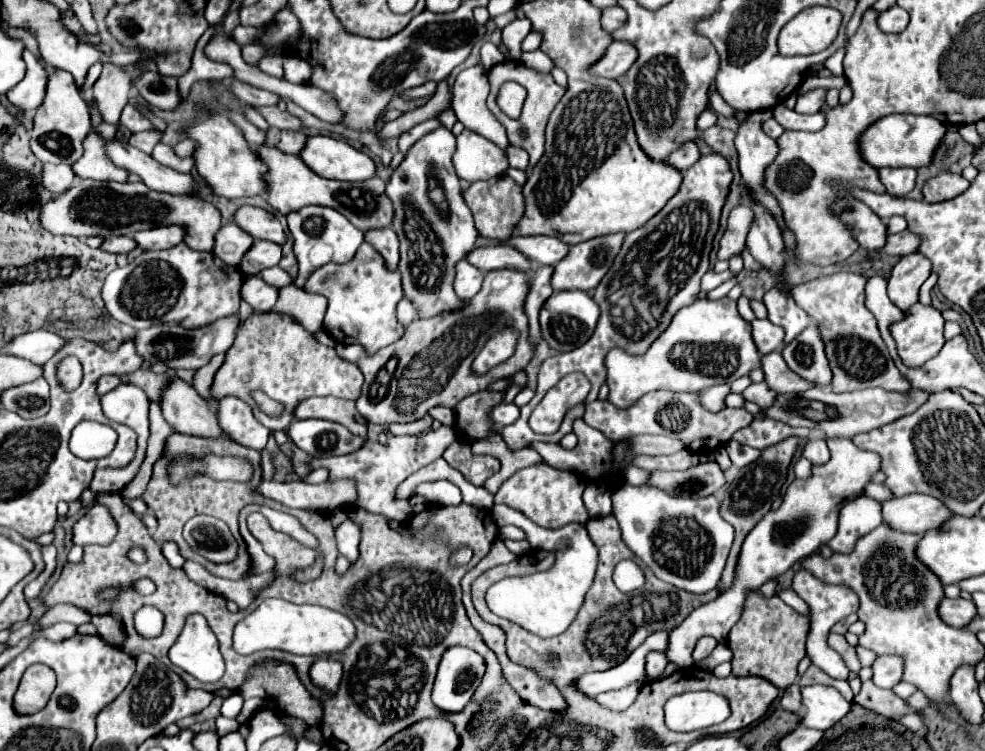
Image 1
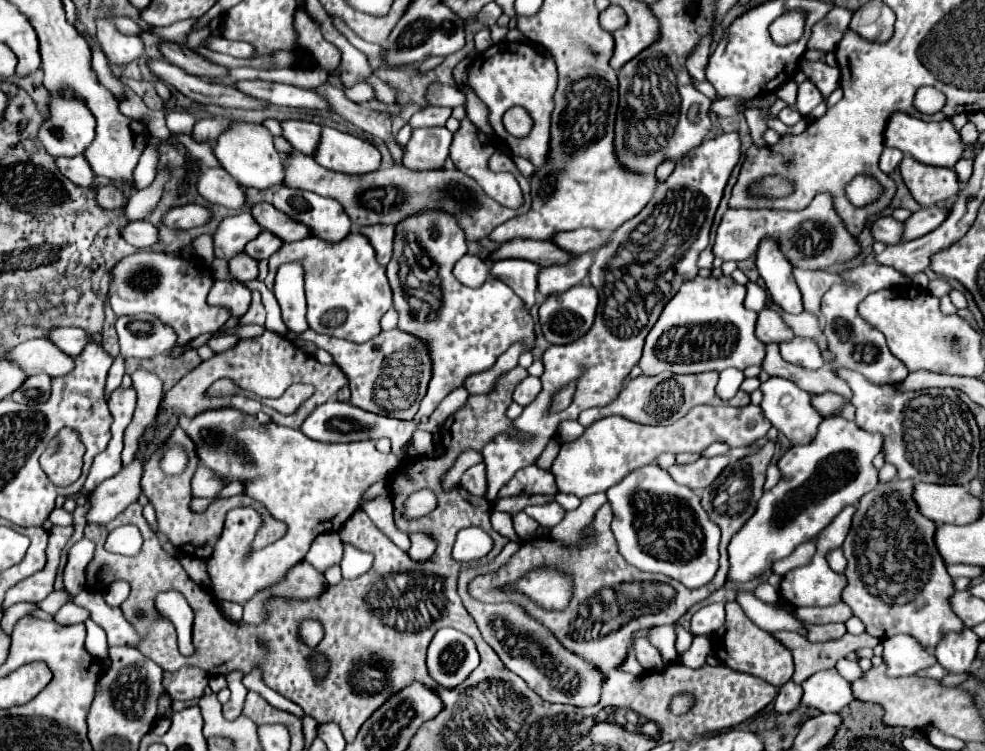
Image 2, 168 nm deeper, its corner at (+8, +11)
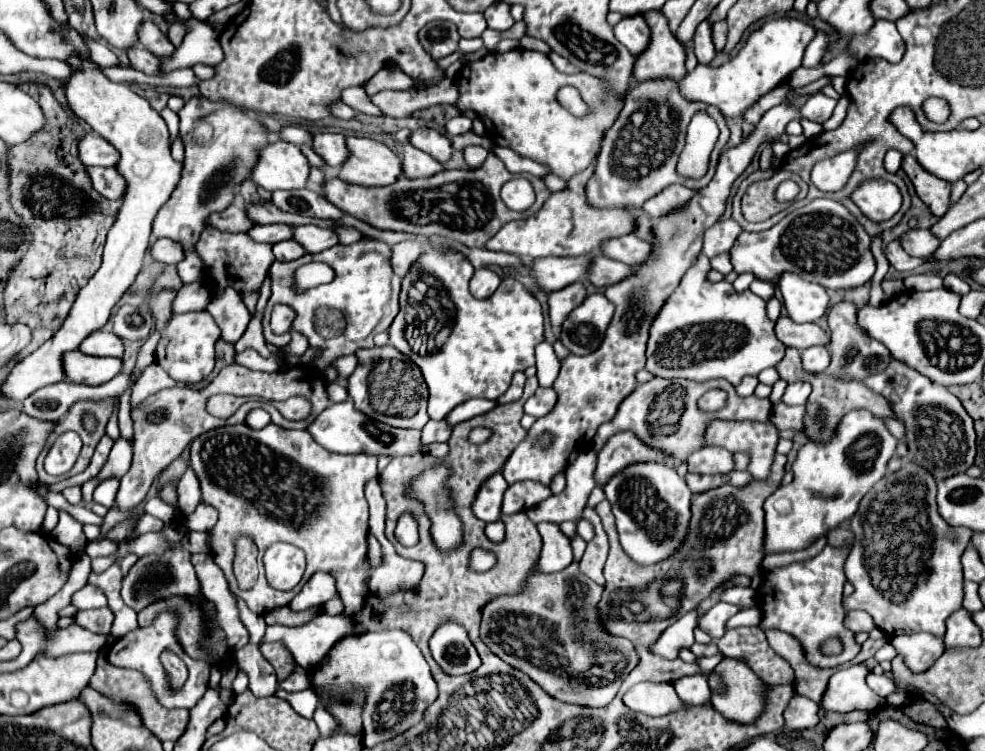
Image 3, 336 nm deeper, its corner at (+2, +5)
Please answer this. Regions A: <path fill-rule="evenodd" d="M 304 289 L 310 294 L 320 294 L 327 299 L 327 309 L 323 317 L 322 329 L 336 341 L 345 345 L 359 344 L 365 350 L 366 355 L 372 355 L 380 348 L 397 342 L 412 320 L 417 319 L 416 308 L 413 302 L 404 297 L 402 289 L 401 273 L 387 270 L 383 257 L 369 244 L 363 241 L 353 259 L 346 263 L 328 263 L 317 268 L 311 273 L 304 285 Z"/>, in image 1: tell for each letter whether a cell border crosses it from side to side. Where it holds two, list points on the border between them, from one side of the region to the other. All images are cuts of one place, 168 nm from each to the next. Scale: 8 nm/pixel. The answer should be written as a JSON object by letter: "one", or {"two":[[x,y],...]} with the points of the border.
{"A":{"two":[[404,297],[395,308],[396,319],[403,327]]}}

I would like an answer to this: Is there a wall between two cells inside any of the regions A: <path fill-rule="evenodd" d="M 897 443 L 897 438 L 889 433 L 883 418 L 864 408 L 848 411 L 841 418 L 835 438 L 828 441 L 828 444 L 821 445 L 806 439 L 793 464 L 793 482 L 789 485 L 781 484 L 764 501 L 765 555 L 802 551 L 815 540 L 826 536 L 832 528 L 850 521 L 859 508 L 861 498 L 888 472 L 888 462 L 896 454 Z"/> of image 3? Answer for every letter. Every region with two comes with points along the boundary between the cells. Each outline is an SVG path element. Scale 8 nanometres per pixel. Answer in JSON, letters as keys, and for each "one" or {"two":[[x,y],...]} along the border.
{"A":"one"}

